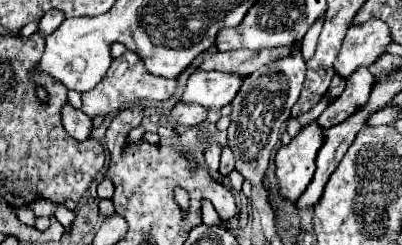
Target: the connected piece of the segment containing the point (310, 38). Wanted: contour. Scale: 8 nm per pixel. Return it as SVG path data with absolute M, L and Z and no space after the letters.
M325 16L318 19L302 39L302 53L307 62L315 53L318 37L324 24Z

